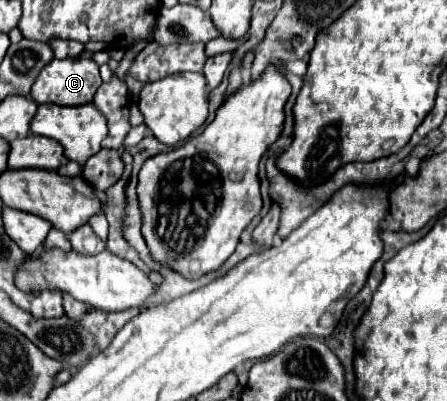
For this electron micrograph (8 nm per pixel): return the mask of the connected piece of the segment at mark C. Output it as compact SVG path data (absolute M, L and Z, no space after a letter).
M53 59L43 71L39 73L37 81L31 87L31 97L41 103L57 103L57 105L85 105L93 101L95 91L101 85L99 67L93 59Z

